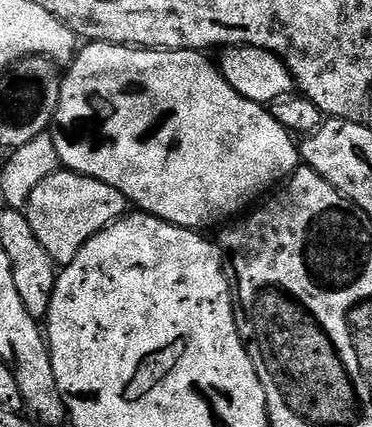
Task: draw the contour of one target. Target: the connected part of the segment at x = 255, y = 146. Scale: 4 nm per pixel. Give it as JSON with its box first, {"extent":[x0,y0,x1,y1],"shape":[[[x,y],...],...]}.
{"extent":[52,42,299,232],"shape":[[[106,42],[82,45],[73,61],[68,63],[61,79],[59,108],[55,129],[52,131],[58,163],[76,174],[91,176],[95,180],[103,180],[103,184],[111,184],[111,188],[119,188],[126,203],[133,205],[134,202],[138,211],[153,214],[164,222],[182,226],[185,230],[205,232],[208,231],[208,226],[213,226],[216,222],[228,223],[242,212],[248,211],[258,199],[268,195],[274,187],[284,183],[290,174],[296,172],[299,165],[299,146],[294,135],[283,129],[262,103],[239,96],[239,92],[235,92],[235,88],[227,84],[220,69],[214,63],[212,66],[205,58],[208,57],[200,50],[143,50],[135,46],[112,46]]]}

